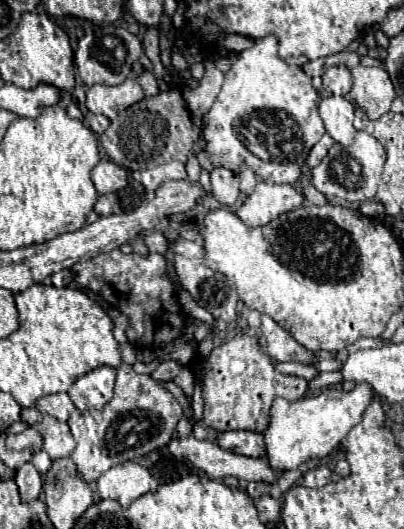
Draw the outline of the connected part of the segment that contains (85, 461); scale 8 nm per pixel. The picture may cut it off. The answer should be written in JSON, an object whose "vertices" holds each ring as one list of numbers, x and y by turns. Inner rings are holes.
{"vertices":[[121,364,117,370,115,396,107,402,103,410,73,410,67,424,75,436,77,448,69,456,75,462,79,478,85,482,95,482,111,466,123,464,163,448,173,432,177,422,183,418,181,404,173,398,169,390,159,386,151,376,137,374,131,364],[137,444,137,446,135,446]]}

